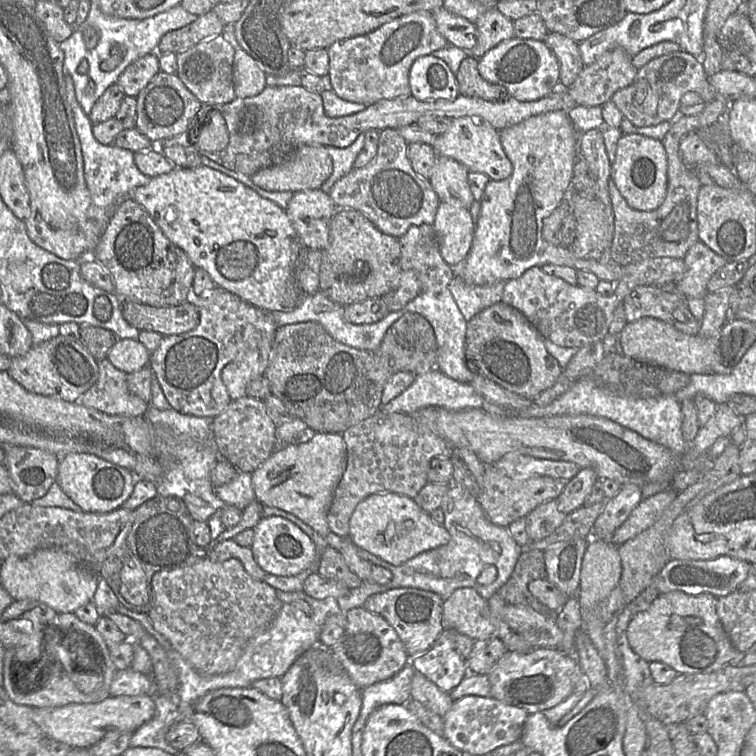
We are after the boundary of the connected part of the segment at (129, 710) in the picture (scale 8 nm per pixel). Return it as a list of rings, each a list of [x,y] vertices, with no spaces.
[[[109,696],[97,703],[72,703],[61,707],[34,708],[33,719],[46,737],[72,748],[89,748],[98,743],[107,732],[135,732],[155,714],[154,696]]]

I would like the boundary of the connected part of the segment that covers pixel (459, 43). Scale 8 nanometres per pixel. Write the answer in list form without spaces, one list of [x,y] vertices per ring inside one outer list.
[[[440,7],[433,11],[438,32],[450,45],[464,49],[468,53],[476,45],[477,30],[474,23]]]

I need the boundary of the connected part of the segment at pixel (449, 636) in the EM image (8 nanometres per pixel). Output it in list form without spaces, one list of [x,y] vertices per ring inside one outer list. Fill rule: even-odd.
[[[445,627],[428,651],[410,660],[415,672],[424,675],[446,693],[456,688],[469,674],[466,661],[455,647],[455,632]]]

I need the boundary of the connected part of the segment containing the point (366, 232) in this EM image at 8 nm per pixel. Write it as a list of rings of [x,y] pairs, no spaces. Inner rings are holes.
[[[336,210],[330,223],[328,245],[322,250],[318,273],[321,292],[336,303],[349,306],[383,297],[396,285],[401,272],[399,239],[382,233],[359,211]]]

